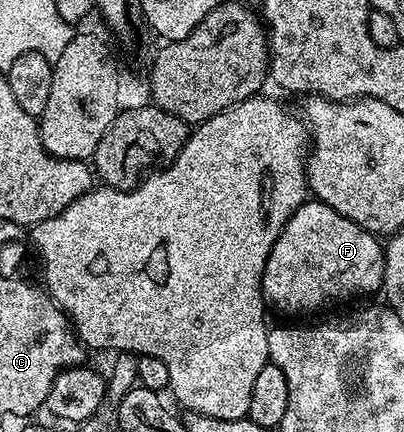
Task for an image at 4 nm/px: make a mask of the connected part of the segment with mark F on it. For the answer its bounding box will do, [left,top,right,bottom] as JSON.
[260,201,384,311]

